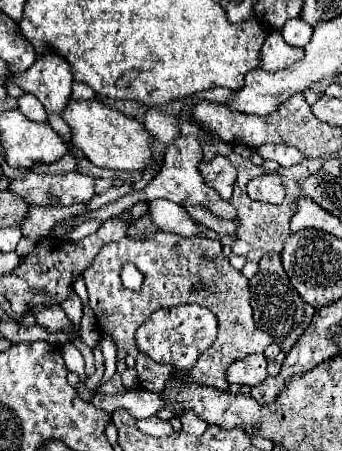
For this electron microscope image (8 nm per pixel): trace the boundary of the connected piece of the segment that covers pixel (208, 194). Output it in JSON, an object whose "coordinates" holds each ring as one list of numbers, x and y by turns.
{"coordinates":[[181,135,181,137,177,137,175,141,169,143,167,153,165,153,165,163,163,163,159,175,157,175,145,189,124,195,117,201,104,205,98,210,87,211,87,213,81,215,81,217,71,217,69,221,65,221,65,227,67,227,67,229,75,229,75,227,83,225,85,221,93,221,93,219,104,222,108,218,130,209,138,201,151,201,151,199,169,199,169,201,179,203,179,205,183,205,183,207,185,207,185,205,197,205,197,203,201,203,201,205,205,205,207,209,211,209,213,213,217,213,217,215,223,217,223,219,235,219,235,215,237,215,237,213,235,213,235,207,233,207,229,201,223,201,223,199,221,199,211,187,207,187,205,181,201,179,199,169,197,169,197,163,199,163,199,161,203,161,203,153,201,153,201,145,197,143,197,139,195,139,195,137,183,137,183,135]]}

